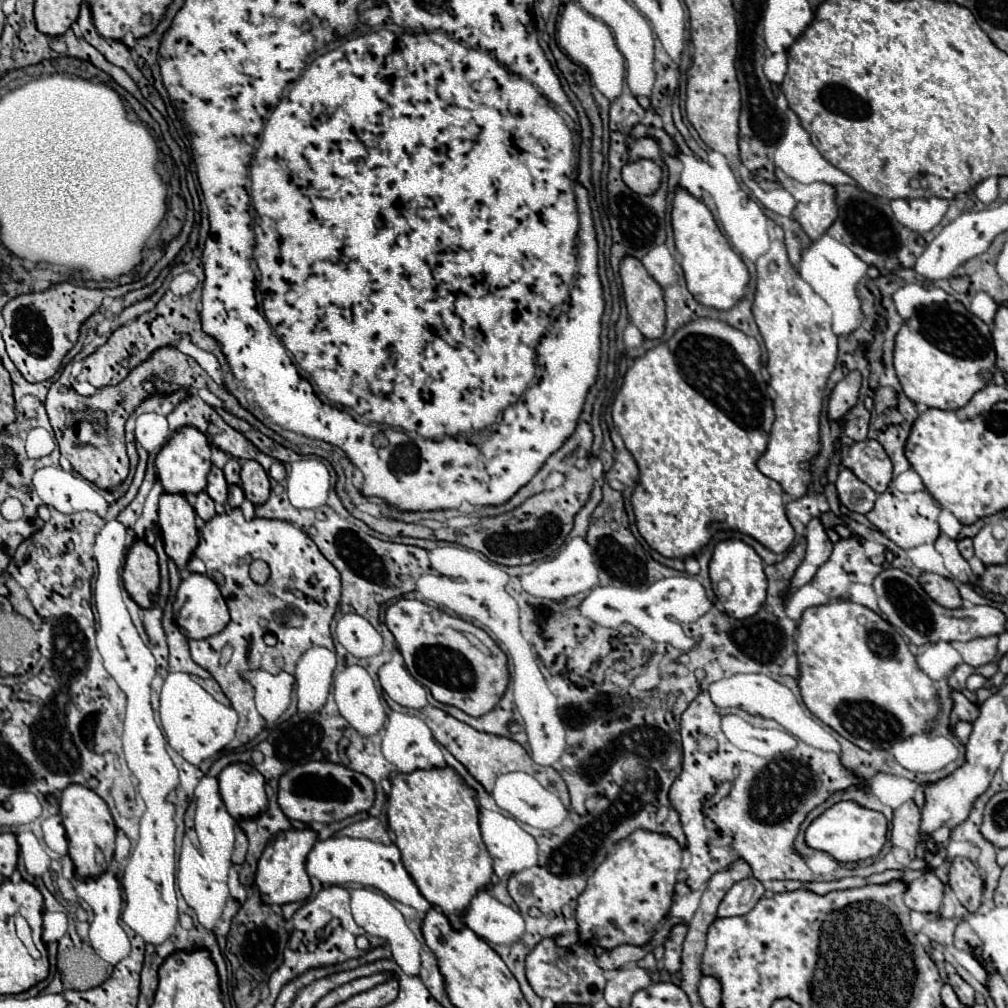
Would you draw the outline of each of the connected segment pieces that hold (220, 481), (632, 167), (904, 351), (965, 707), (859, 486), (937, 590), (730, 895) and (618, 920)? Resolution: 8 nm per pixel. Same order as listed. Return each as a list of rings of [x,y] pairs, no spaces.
[[[213,466],[209,472],[209,484],[205,492],[219,504],[227,502],[227,480],[223,476],[223,470],[219,466]]]
[[[653,160],[627,162],[621,174],[623,182],[637,194],[653,194],[661,182],[661,168]]]
[[[957,300],[921,306],[903,322],[895,338],[893,362],[897,378],[909,400],[929,408],[957,410],[993,380],[991,372],[995,370],[995,350],[991,330]]]
[[[953,690],[951,692],[951,700],[953,700],[953,708],[951,708],[951,714],[949,714],[949,730],[951,730],[951,734],[955,732],[955,724],[957,722],[969,722],[969,724],[973,724],[973,720],[977,720],[977,704],[975,702],[971,702],[971,700],[967,700],[961,692],[957,692],[957,690]]]
[[[841,470],[839,478],[837,478],[837,494],[841,504],[845,504],[851,512],[859,512],[859,514],[867,514],[873,510],[873,504],[877,500],[877,494],[863,484],[861,480],[857,480],[857,476],[849,470]]]
[[[923,572],[919,576],[919,584],[921,588],[941,606],[945,608],[961,608],[963,600],[959,596],[959,590],[957,586],[953,584],[953,580],[949,578],[943,578],[939,574],[929,574],[929,572]]]
[[[743,878],[741,882],[733,884],[731,890],[725,894],[723,902],[719,904],[717,916],[725,918],[725,916],[743,916],[747,912],[753,910],[753,906],[757,904],[757,900],[763,896],[765,886],[755,878]]]
[[[635,830],[625,840],[617,842],[605,856],[603,864],[589,876],[583,894],[577,898],[575,920],[579,924],[579,940],[591,948],[613,950],[621,944],[647,946],[655,934],[655,926],[667,916],[675,894],[677,874],[681,870],[683,848],[669,834],[657,834],[649,830]]]

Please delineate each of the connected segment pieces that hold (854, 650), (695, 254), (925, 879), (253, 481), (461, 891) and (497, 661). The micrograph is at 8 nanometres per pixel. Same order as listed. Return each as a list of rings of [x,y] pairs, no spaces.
[[[831,600],[803,612],[797,636],[797,658],[797,684],[809,712],[863,750],[891,748],[897,740],[925,732],[927,720],[931,722],[939,712],[935,684],[919,670],[903,636],[877,612],[851,600]]]
[[[681,186],[675,190],[673,196],[671,226],[673,226],[675,246],[683,256],[681,268],[687,280],[687,288],[695,296],[695,300],[717,310],[729,310],[731,306],[735,306],[735,302],[743,298],[745,286],[749,282],[747,266],[717,228],[709,208]]]
[[[927,870],[923,876],[913,880],[905,892],[905,904],[917,912],[937,912],[943,900],[943,882]]]
[[[245,460],[241,468],[241,488],[245,498],[249,498],[255,506],[263,504],[269,498],[269,476],[261,464],[255,460]]]
[[[443,766],[443,768],[429,768],[429,770],[413,770],[409,774],[405,772],[397,772],[393,778],[391,778],[391,792],[389,792],[389,800],[387,800],[389,808],[387,808],[387,826],[389,830],[395,834],[395,844],[397,848],[401,850],[401,860],[403,860],[403,866],[407,868],[409,876],[415,880],[417,888],[421,890],[421,894],[435,906],[439,906],[445,914],[451,916],[451,924],[453,928],[461,928],[463,926],[463,918],[455,916],[455,910],[465,910],[471,902],[471,898],[481,890],[481,888],[487,888],[489,882],[491,882],[491,876],[493,876],[493,868],[491,868],[491,856],[481,840],[481,832],[479,832],[479,804],[477,804],[477,792],[473,788],[469,788],[465,784],[465,780],[451,768],[451,766]]]
[[[399,598],[387,608],[385,624],[397,640],[409,674],[427,686],[435,700],[457,706],[469,716],[483,716],[503,696],[509,684],[507,656],[485,630],[409,598]]]

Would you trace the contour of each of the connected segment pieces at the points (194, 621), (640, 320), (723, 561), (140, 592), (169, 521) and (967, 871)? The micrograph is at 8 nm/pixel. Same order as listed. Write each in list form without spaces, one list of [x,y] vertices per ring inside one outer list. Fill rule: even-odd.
[[[191,574],[181,582],[185,604],[177,614],[177,624],[187,638],[209,638],[219,634],[229,622],[229,610],[217,584],[203,574]]]
[[[625,256],[619,274],[629,320],[645,338],[661,338],[665,332],[663,288],[645,272],[645,266],[635,256]]]
[[[731,538],[731,540],[721,540],[717,542],[711,562],[709,562],[709,576],[713,584],[713,592],[719,596],[721,604],[725,606],[725,612],[737,620],[753,616],[761,604],[765,602],[765,590],[767,590],[767,578],[763,572],[763,560],[759,554],[747,546],[743,540]],[[721,583],[727,583],[727,588],[722,591]]]
[[[137,538],[127,552],[127,562],[123,566],[123,584],[129,596],[141,608],[149,608],[157,602],[159,590],[157,552],[141,538]]]
[[[167,494],[159,498],[159,528],[165,544],[165,552],[175,560],[177,568],[185,568],[195,546],[199,544],[195,512],[185,494]]]
[[[953,858],[951,860],[949,886],[969,912],[975,912],[981,906],[983,880],[979,876],[977,866],[969,858]]]

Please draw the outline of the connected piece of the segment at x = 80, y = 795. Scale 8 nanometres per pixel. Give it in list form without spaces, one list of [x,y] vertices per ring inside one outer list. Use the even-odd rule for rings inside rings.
[[[69,784],[69,788],[65,788],[63,796],[61,796],[61,822],[67,830],[67,840],[69,840],[69,856],[75,864],[75,872],[77,876],[101,876],[115,852],[115,834],[117,834],[117,826],[109,812],[109,806],[105,804],[105,800],[93,792],[91,788],[85,788],[81,784]],[[95,848],[101,848],[101,852],[105,854],[105,862],[107,864],[97,864],[95,862]]]

